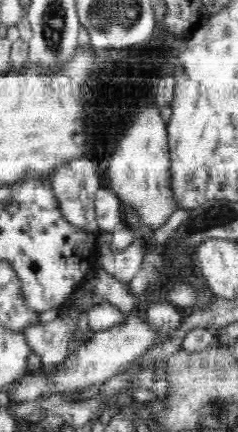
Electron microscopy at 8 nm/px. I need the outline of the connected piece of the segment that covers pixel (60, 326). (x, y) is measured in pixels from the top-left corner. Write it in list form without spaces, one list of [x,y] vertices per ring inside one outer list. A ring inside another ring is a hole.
[[[70,304],[68,319],[58,316],[53,321],[26,329],[23,334],[26,343],[32,347],[34,355],[40,357],[41,366],[46,367],[46,370],[54,369],[69,355],[68,341],[72,339],[74,330],[78,328],[77,319],[74,306]]]

